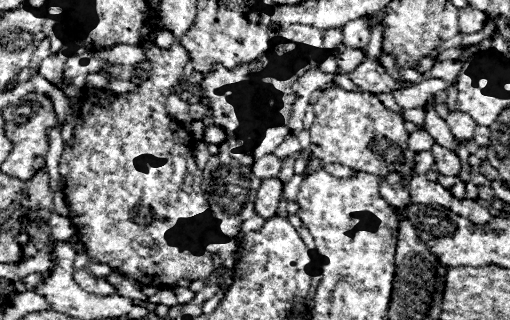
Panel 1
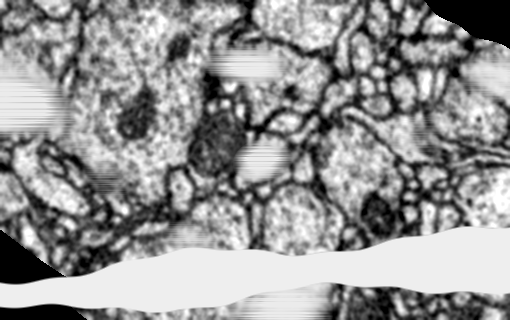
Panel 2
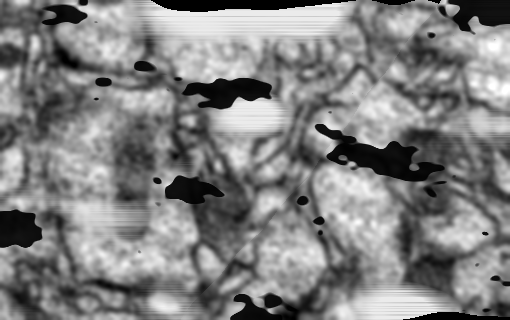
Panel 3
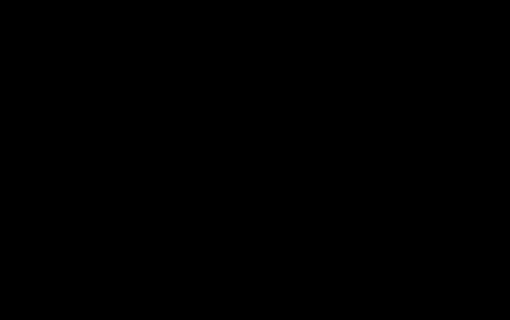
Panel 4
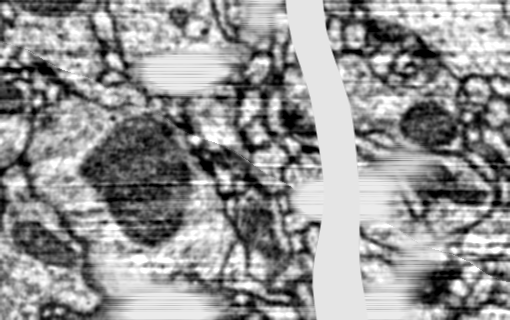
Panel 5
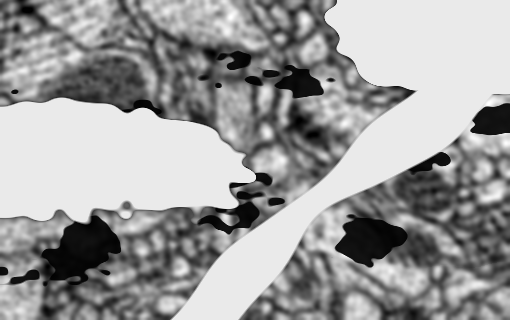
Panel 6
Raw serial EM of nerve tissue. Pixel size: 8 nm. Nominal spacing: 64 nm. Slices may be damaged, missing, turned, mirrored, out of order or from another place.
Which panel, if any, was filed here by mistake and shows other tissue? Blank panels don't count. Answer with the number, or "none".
none

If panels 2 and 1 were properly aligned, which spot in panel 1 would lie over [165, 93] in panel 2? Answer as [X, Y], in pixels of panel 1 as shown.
[157, 174]

